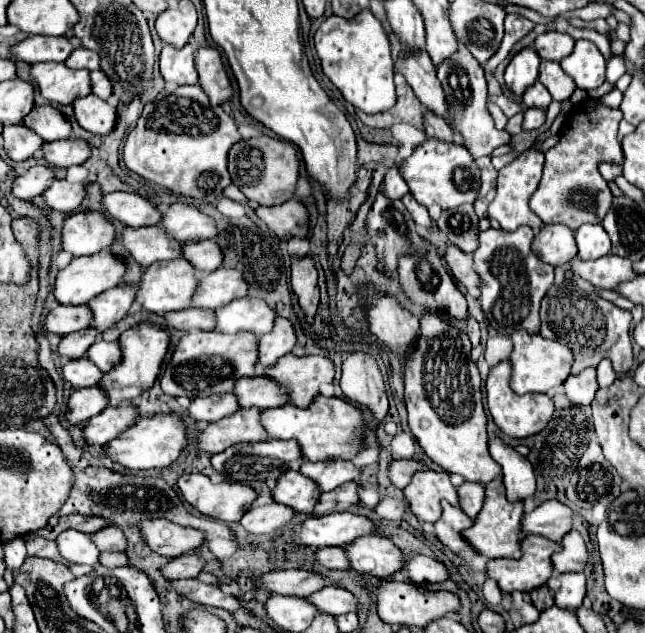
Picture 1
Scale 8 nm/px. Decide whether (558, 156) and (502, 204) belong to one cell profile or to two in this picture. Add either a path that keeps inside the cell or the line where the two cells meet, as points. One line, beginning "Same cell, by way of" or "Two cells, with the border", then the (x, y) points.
Two cells, with the border (544, 154), (545, 162), (542, 179), (535, 194), (529, 201), (531, 209), (543, 220), (544, 224)

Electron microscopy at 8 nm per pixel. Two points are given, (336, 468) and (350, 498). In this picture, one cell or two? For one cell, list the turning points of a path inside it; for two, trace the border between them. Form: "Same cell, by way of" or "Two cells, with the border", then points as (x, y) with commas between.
Two cells, with the border (322, 492), (331, 492), (335, 489), (338, 489), (339, 487), (342, 487), (345, 483), (359, 481)

